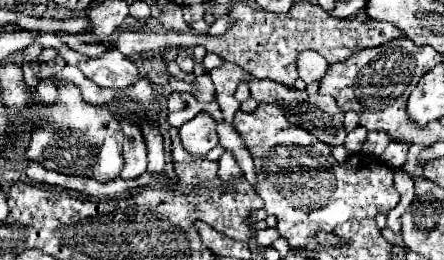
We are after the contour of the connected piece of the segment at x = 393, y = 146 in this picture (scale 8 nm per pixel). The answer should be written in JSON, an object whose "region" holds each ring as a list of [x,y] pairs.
{"region":[[[390,142],[386,146],[386,150],[382,152],[380,160],[386,162],[392,168],[402,168],[406,162],[406,154],[408,154],[408,144],[404,142]]]}

